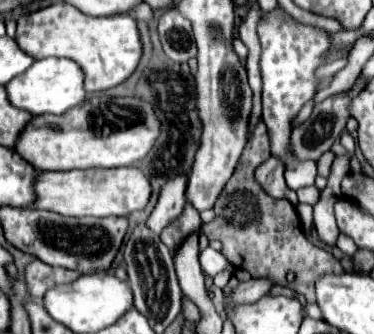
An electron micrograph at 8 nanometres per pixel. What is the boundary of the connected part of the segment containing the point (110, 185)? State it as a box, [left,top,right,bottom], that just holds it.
[37,166,151,216]

